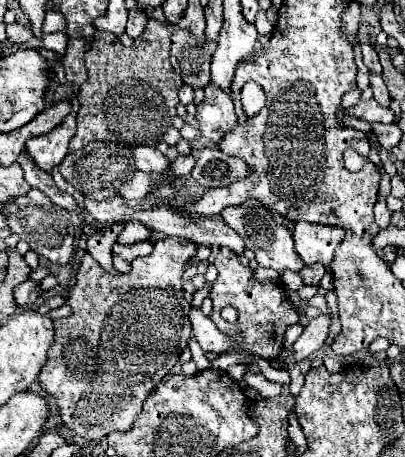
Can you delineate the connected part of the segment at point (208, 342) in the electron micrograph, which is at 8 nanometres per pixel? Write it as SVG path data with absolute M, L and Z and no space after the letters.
M192 308L188 316L190 316L190 324L192 324L192 338L200 344L200 348L204 352L222 354L228 348L232 348L234 342L240 342L240 336L230 338L226 334L220 334L216 324L212 324L212 320L202 314L202 310Z

